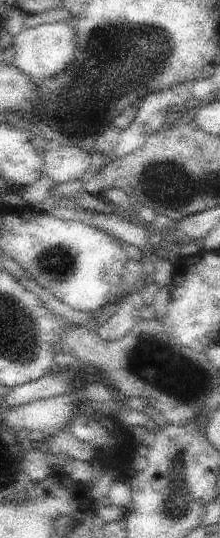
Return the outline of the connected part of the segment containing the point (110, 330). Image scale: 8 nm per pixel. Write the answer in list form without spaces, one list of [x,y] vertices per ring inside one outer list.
[[[131,292],[124,298],[113,316],[105,324],[96,328],[98,335],[106,341],[118,341],[127,336],[135,328],[145,305],[142,292]]]

